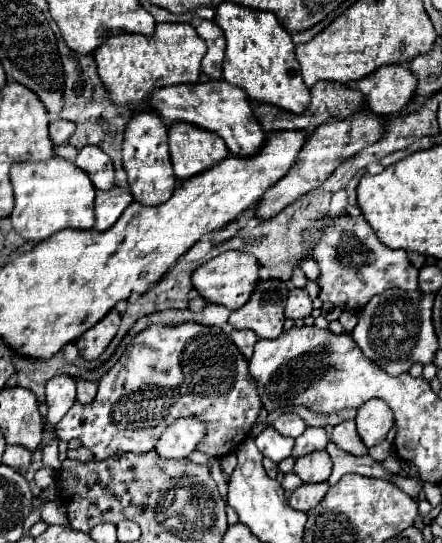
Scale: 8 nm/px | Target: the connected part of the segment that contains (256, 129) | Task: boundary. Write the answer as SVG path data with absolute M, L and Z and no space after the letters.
M225 81L161 87L161 89L153 91L151 107L165 119L187 121L205 131L217 133L225 141L229 153L235 157L251 157L257 151L261 151L261 147L267 141L267 133L257 123L257 117L253 115L251 101L245 95L245 91L241 87L233 87Z

